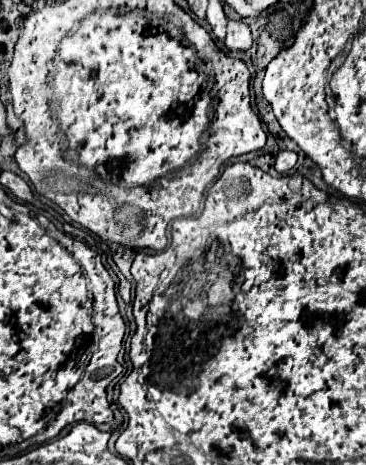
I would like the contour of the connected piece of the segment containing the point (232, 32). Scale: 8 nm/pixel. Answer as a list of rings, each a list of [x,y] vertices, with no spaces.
[[[229,21],[227,23],[227,37],[225,37],[225,45],[231,51],[247,51],[251,47],[253,39],[251,39],[251,31],[245,23],[241,21]]]

